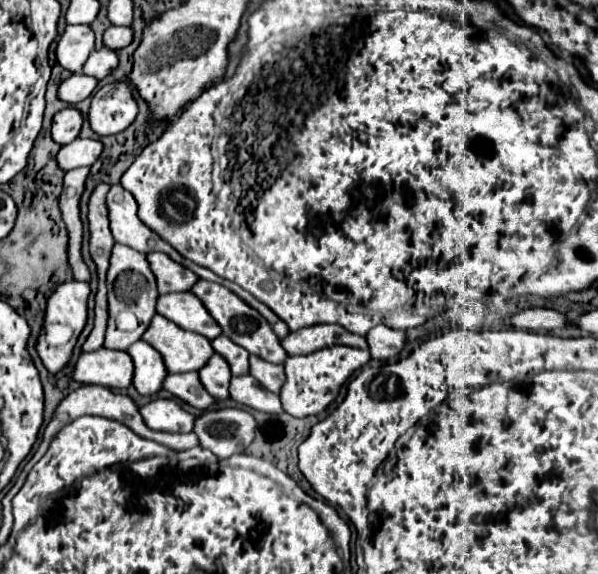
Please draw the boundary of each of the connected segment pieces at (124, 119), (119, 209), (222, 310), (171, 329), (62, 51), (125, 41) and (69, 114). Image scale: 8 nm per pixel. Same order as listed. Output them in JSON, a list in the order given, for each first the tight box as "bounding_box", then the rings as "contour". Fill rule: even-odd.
[{"bounding_box":[87,83,137,137],"contour":[[[129,83],[101,87],[89,107],[87,121],[99,137],[115,135],[127,129],[137,115],[137,103]]]},{"bounding_box":[105,185,185,265],"contour":[[[113,185],[105,201],[107,201],[107,217],[111,225],[111,235],[115,237],[117,243],[127,245],[141,253],[161,251],[169,255],[171,259],[175,259],[179,265],[183,265],[185,259],[137,219],[137,203],[131,197],[131,193],[127,193],[121,185]],[[149,241],[153,241],[153,247],[149,245]]]},{"bounding_box":[189,281,287,363],"contour":[[[197,281],[191,289],[189,289],[195,297],[199,297],[199,301],[203,303],[203,307],[211,313],[211,317],[217,321],[217,325],[221,327],[223,335],[227,335],[231,341],[235,341],[239,347],[247,349],[251,355],[257,355],[269,363],[281,363],[287,359],[287,353],[283,351],[283,347],[279,345],[279,339],[275,337],[275,333],[271,331],[269,323],[255,311],[251,309],[245,301],[241,301],[235,293],[231,293],[229,289],[225,289],[219,283],[211,283],[211,281]]]},{"bounding_box":[141,315,213,373],"contour":[[[161,315],[151,319],[151,325],[143,333],[141,341],[149,343],[161,353],[167,373],[199,371],[213,355],[209,339],[191,331],[183,331],[179,325]]]},{"bounding_box":[57,25,95,73],"contour":[[[67,25],[57,41],[57,63],[71,73],[79,73],[95,47],[95,35],[89,25]]]},{"bounding_box":[103,27,133,51],"contour":[[[109,27],[103,33],[103,47],[117,51],[117,49],[127,47],[131,43],[131,39],[133,39],[133,33],[129,27]]]},{"bounding_box":[51,107,83,145],"contour":[[[67,107],[59,113],[55,113],[53,121],[51,121],[51,139],[59,145],[71,143],[73,139],[77,139],[81,123],[83,123],[83,117],[73,107]]]}]

